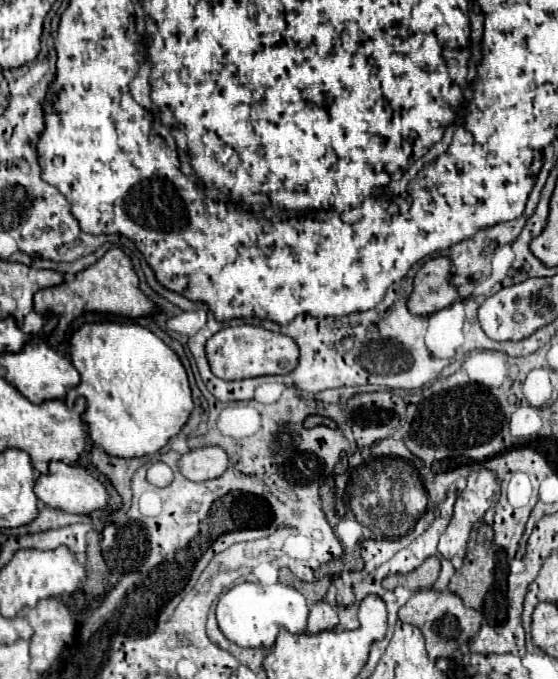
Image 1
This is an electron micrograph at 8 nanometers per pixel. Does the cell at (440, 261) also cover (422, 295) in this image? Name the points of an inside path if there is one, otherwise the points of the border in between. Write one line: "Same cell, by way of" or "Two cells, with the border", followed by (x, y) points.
Same cell, by way of (437, 280), (423, 284)

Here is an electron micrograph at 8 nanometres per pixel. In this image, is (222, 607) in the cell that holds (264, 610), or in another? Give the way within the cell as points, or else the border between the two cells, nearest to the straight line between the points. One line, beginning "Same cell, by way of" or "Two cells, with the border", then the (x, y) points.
Same cell, by way of (243, 610)

